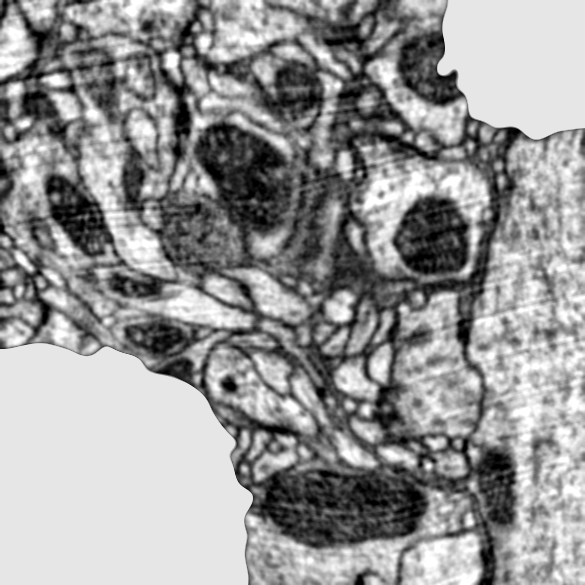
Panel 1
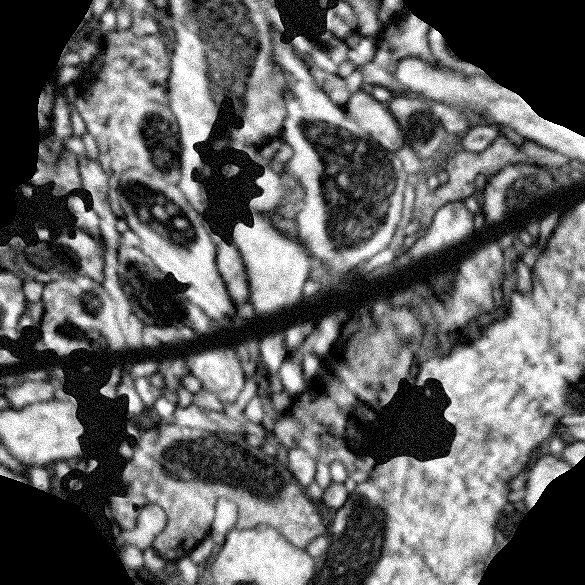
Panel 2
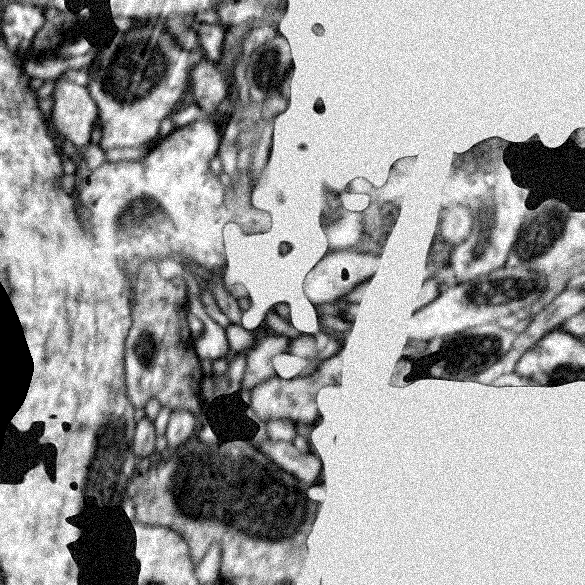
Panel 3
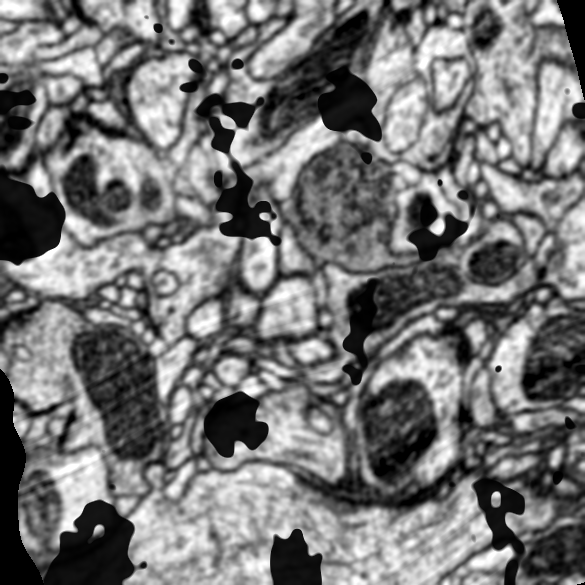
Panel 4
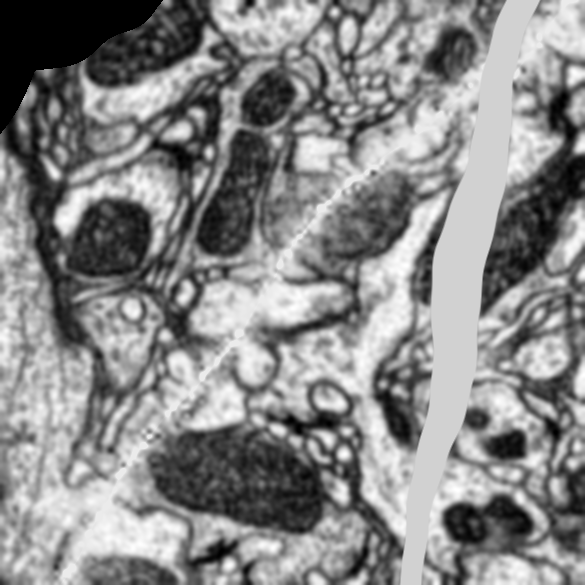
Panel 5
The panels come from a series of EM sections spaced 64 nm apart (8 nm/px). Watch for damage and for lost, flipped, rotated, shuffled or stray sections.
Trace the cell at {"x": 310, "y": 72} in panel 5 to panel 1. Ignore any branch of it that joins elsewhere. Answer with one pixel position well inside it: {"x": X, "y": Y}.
{"x": 290, "y": 50}

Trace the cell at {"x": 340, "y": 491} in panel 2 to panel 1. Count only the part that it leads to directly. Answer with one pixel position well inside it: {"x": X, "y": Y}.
{"x": 452, "y": 465}

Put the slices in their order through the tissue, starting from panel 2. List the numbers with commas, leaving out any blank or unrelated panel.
2, 3, 1, 4, 5

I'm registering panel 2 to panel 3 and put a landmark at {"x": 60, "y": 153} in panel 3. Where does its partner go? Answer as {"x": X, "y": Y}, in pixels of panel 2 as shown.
{"x": 541, "y": 250}

